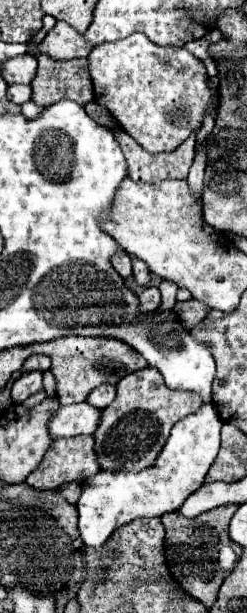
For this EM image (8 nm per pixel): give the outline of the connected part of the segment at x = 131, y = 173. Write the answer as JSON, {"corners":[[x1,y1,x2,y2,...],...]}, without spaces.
{"corners":[[110,128,110,132,114,134,114,138,118,140,122,152,124,152,126,166,128,166,128,178,132,178,134,182,158,182,158,180,166,180,166,178,176,178,176,180,186,178,186,174,192,166,192,160,194,160,198,130,192,132,188,140,184,144,180,144,176,150,162,152,162,154,146,152,124,130]]}

